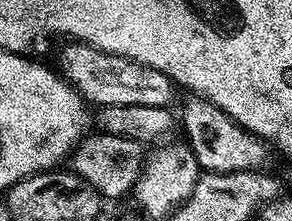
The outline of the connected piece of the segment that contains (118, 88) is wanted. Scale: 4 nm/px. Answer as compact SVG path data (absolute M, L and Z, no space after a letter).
M68 42L60 52L58 71L69 84L80 91L85 101L99 106L154 106L173 107L178 86L162 70L154 70L145 64L127 60L124 56L109 56L89 44Z

